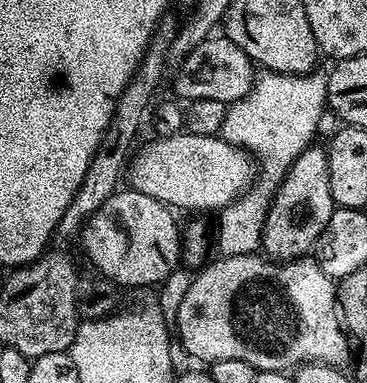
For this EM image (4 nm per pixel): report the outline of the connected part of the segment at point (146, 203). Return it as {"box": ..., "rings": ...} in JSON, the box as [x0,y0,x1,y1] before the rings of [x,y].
{"box":[79,190,182,288],"rings":[[[118,190],[96,213],[88,219],[84,231],[80,234],[79,247],[84,247],[88,260],[97,268],[99,275],[105,280],[111,280],[117,286],[125,284],[128,288],[144,288],[147,284],[163,285],[170,273],[177,271],[182,260],[182,228],[174,217],[173,209],[160,200],[150,198],[141,192]]]}

